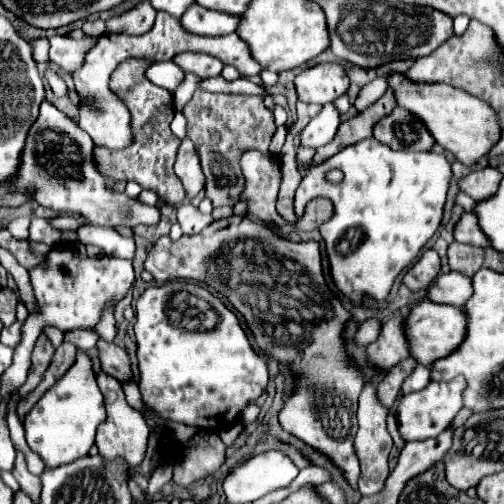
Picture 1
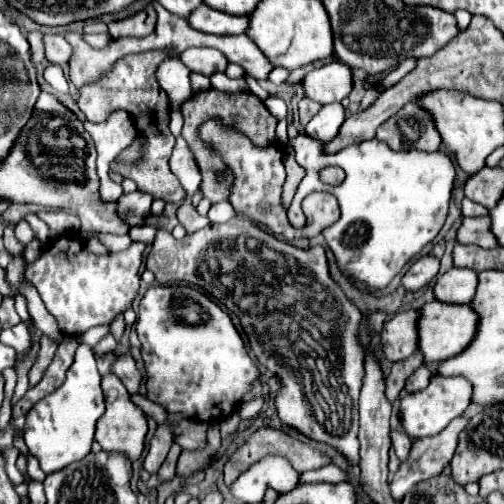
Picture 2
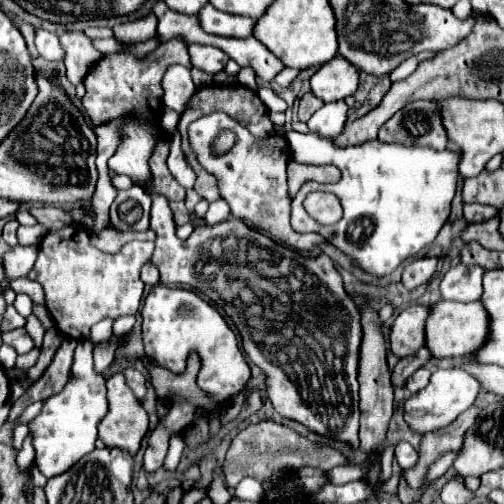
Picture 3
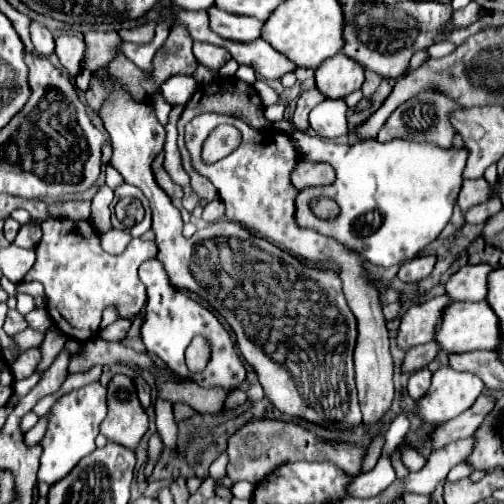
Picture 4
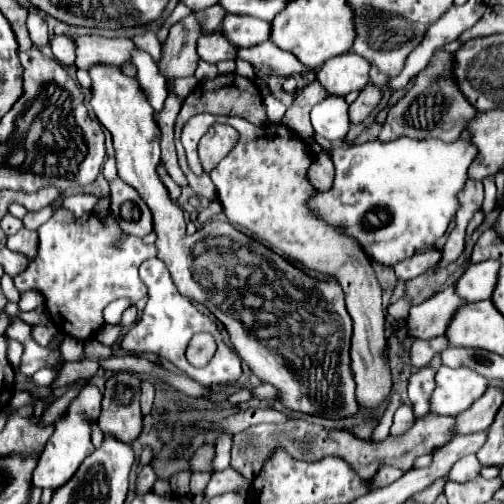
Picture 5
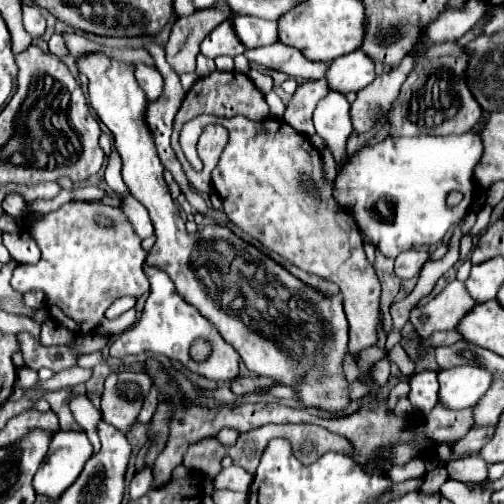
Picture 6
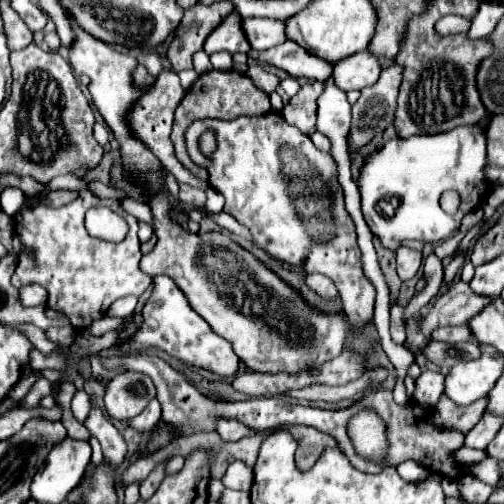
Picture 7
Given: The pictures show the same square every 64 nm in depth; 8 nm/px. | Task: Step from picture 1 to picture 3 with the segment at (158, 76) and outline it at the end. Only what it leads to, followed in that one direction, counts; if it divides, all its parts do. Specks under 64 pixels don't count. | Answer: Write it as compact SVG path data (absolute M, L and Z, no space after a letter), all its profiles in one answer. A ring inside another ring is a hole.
M172 66L166 72L162 86L164 86L164 102L162 104L170 106L176 112L182 112L186 108L192 92L196 90L196 86L190 78L190 70L180 68L180 66Z

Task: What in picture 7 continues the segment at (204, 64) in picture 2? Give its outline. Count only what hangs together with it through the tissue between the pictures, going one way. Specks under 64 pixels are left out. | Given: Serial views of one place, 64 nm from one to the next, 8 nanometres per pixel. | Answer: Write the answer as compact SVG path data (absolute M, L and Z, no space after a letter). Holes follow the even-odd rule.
M232 12L224 24L220 24L220 28L216 28L216 32L212 32L212 36L208 36L206 44L204 44L204 52L206 54L214 54L226 50L230 54L234 52L248 52L252 50L244 28L242 28L242 18L238 12Z

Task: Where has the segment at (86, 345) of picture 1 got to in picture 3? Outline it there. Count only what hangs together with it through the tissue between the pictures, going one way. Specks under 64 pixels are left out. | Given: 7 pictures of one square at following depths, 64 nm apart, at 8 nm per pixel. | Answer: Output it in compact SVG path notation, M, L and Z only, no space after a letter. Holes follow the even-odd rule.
M104 318L104 320L100 320L94 328L92 328L92 336L90 336L90 340L92 342L104 342L104 340L108 340L110 336L112 336L112 318Z

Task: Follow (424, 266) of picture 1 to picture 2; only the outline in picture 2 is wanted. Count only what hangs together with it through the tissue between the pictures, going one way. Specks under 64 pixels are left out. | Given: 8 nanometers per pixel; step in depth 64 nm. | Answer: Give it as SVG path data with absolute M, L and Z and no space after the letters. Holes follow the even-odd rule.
M422 256L418 258L410 268L408 272L402 276L402 286L406 290L420 290L424 286L428 286L434 276L438 274L438 260L434 256Z

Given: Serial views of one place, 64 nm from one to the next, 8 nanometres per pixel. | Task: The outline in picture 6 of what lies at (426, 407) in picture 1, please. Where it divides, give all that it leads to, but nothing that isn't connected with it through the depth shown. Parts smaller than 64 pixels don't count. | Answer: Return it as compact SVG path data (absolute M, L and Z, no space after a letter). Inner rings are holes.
M454 366L440 370L440 404L452 410L474 406L490 388L492 372L480 366Z

